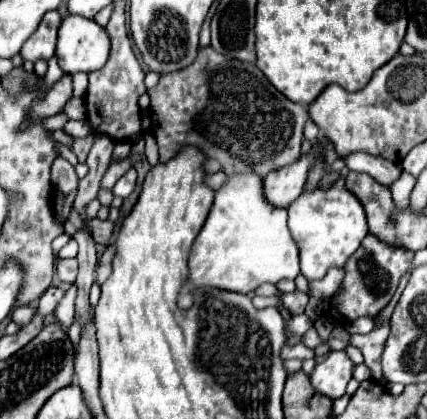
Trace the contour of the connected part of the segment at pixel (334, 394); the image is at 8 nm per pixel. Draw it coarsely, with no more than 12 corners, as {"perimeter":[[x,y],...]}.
{"perimeter":[[329,352],[309,374],[311,386],[331,400],[345,394],[353,362]]}

